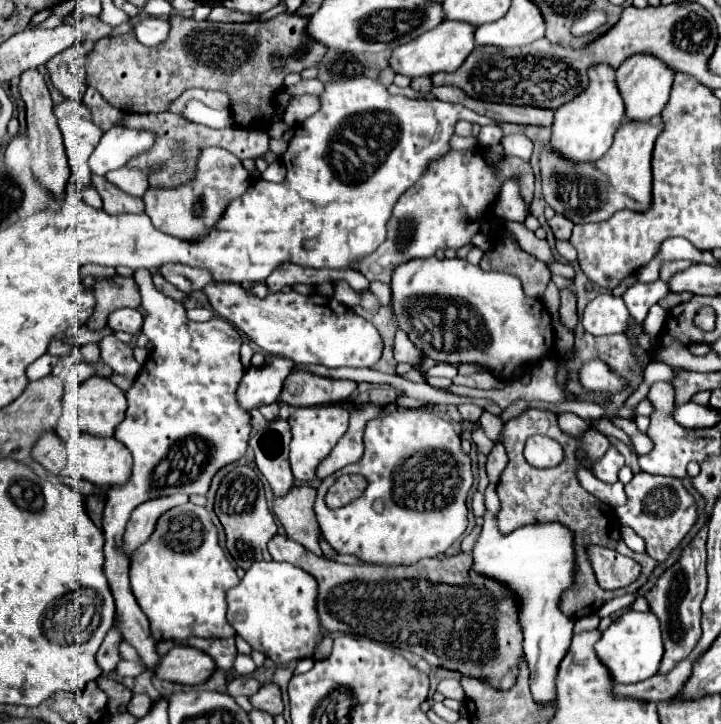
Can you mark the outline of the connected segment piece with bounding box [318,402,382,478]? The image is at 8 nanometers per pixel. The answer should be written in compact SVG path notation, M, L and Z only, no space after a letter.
M372 402L360 404L360 412L350 416L348 432L340 438L340 442L330 452L330 456L318 466L318 478L326 478L326 476L334 474L336 470L340 470L348 464L354 464L362 458L362 452L364 452L364 448L362 448L364 426L366 426L368 420L378 416L380 408L382 408L380 404L372 404Z

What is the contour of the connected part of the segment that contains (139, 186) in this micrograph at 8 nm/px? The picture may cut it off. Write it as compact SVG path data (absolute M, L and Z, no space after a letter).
M120 168L120 170L112 170L104 176L110 184L116 184L120 190L134 194L138 198L144 196L144 192L148 190L148 180L140 170L134 168Z

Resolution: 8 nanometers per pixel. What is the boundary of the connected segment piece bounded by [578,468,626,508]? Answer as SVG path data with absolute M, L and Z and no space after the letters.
M584 468L578 470L578 480L590 494L594 494L598 500L602 500L604 504L608 504L612 508L618 508L618 506L626 504L626 494L624 494L624 484L622 482L604 484L602 480L596 480L596 476L592 476L590 470L584 470Z

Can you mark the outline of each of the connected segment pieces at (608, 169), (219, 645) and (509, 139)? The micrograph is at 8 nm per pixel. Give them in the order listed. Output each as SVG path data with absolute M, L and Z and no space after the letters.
M660 116L650 122L622 122L610 150L594 164L568 164L548 146L540 154L544 200L554 212L566 216L574 224L602 222L618 210L646 212L652 204L652 170L650 158L656 136L662 132Z
M190 638L190 646L202 650L204 654L208 654L214 660L216 670L222 670L222 672L228 672L234 666L234 658L238 654L234 638L228 638L228 640L220 640L220 638L218 640Z
M510 134L502 138L502 146L504 152L508 152L508 156L518 156L522 160L530 160L532 156L532 140L524 134Z

